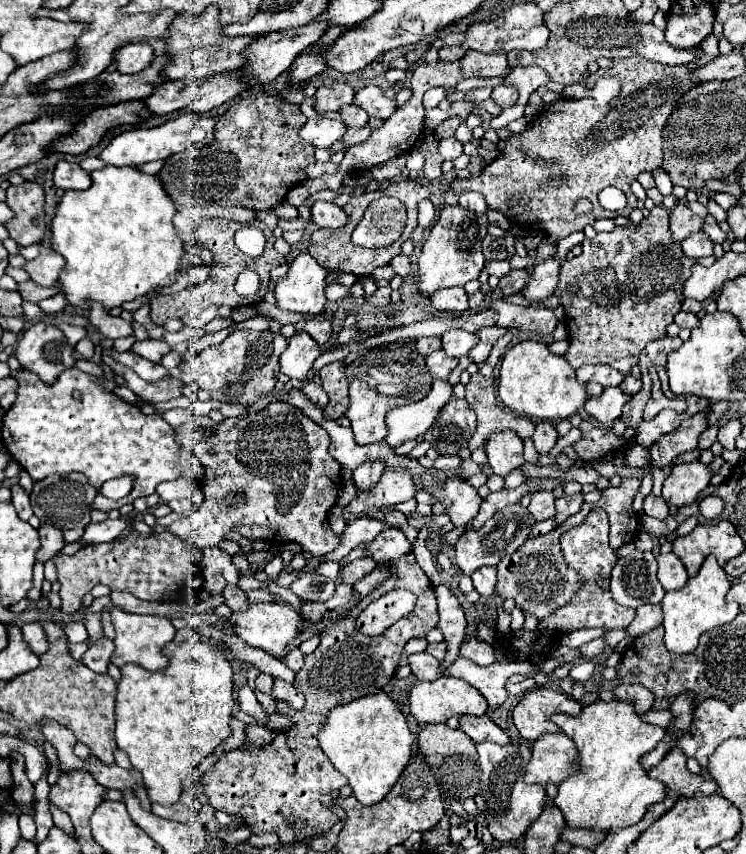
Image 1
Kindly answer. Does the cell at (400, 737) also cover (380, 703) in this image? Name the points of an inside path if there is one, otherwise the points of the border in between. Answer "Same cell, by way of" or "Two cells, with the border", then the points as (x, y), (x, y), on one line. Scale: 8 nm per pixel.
Same cell, by way of (391, 720)

